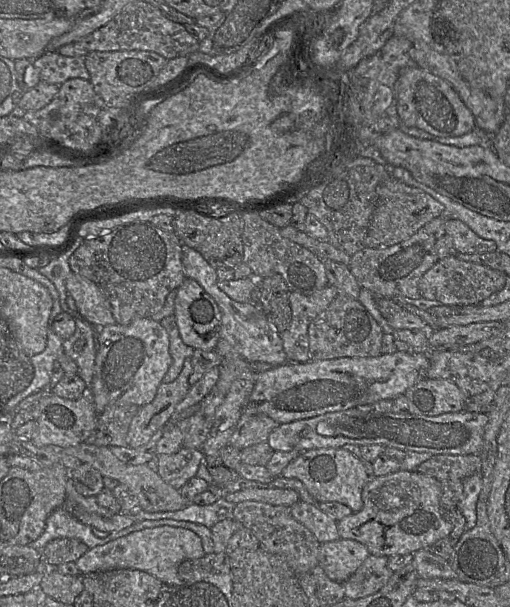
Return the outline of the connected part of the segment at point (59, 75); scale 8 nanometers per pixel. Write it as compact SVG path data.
M44 52L33 61L38 69L40 80L61 85L71 78L90 81L90 74L85 66L85 56L67 57L55 52Z

